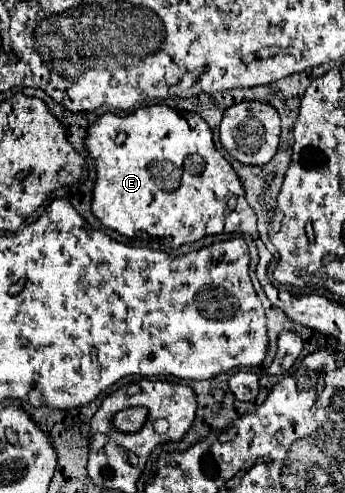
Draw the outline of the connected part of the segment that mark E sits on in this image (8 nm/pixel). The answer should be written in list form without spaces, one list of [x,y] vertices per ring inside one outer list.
[[[164,104],[142,106],[126,116],[116,116],[108,112],[100,116],[94,122],[94,126],[88,128],[86,148],[90,156],[96,160],[96,170],[98,170],[98,180],[92,198],[92,212],[104,226],[124,236],[146,232],[158,238],[172,238],[174,248],[196,242],[204,236],[235,232],[250,234],[258,246],[258,256],[260,256],[256,276],[260,282],[264,282],[262,288],[266,296],[272,292],[272,288],[270,290],[266,288],[274,284],[270,284],[268,266],[264,266],[264,262],[272,262],[272,252],[258,238],[256,214],[244,198],[244,186],[238,174],[234,172],[230,162],[216,150],[212,140],[212,130],[198,114],[188,112],[186,120],[180,110],[168,108]]]

